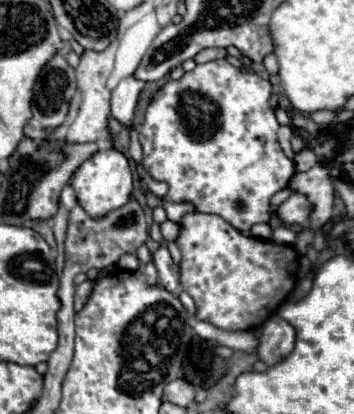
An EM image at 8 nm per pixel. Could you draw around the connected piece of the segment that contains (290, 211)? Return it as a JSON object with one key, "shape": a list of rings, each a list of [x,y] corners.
{"shape":[[[294,192],[290,198],[278,206],[276,214],[284,224],[304,224],[312,212],[312,204],[308,204],[306,196]]]}

